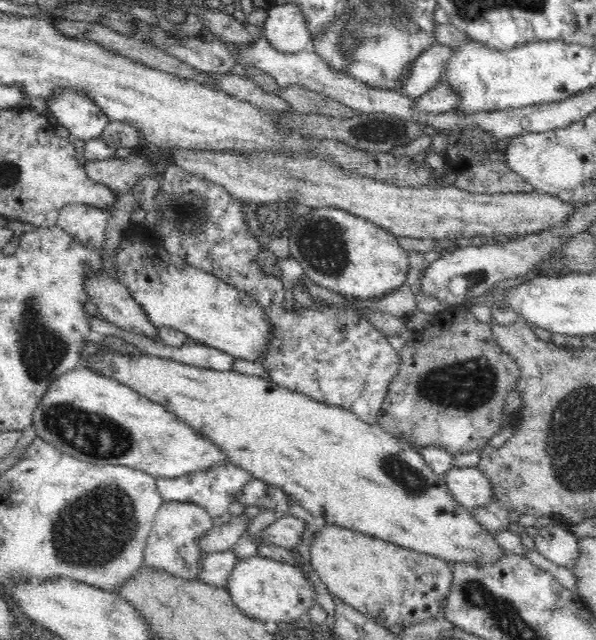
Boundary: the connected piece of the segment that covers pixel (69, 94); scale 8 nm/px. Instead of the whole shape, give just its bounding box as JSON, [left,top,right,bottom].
[47,89,110,141]

